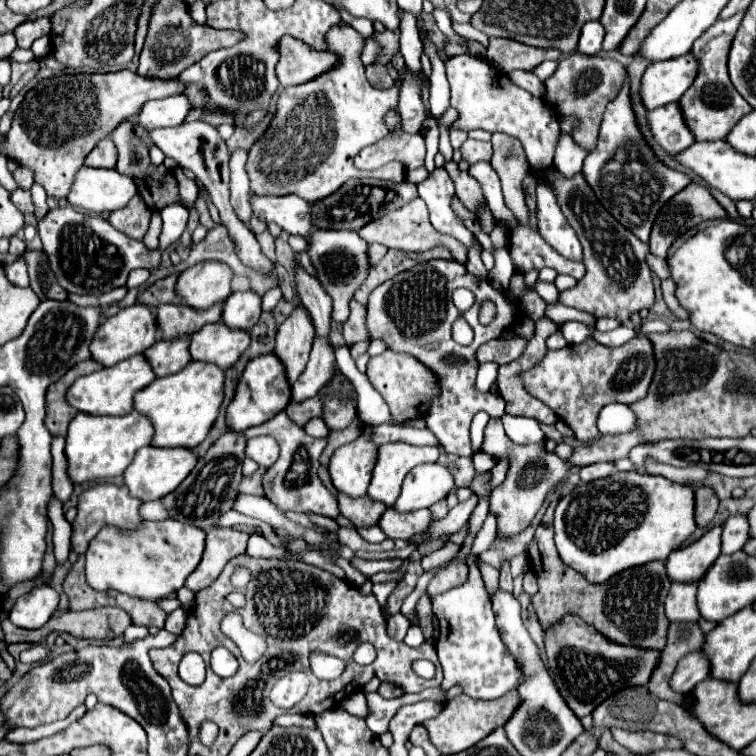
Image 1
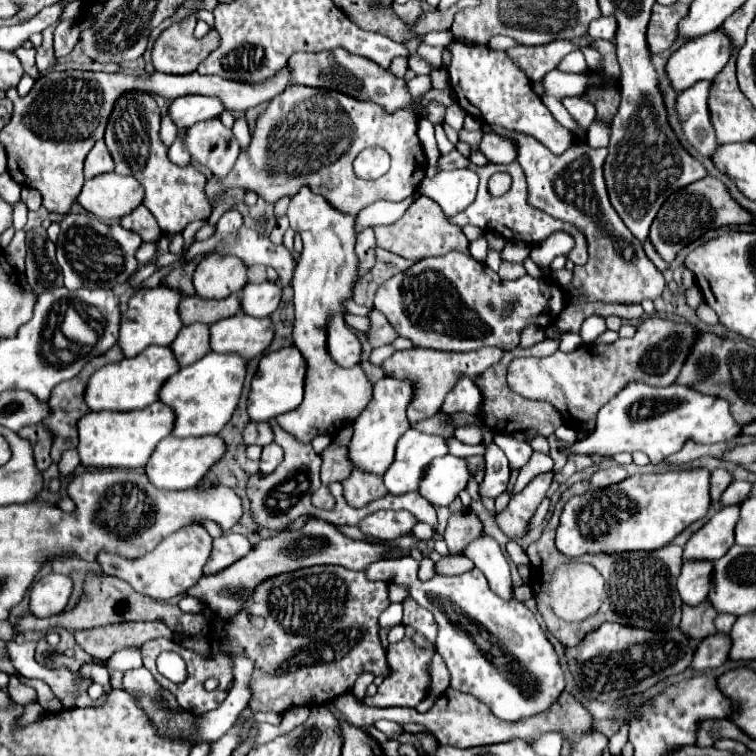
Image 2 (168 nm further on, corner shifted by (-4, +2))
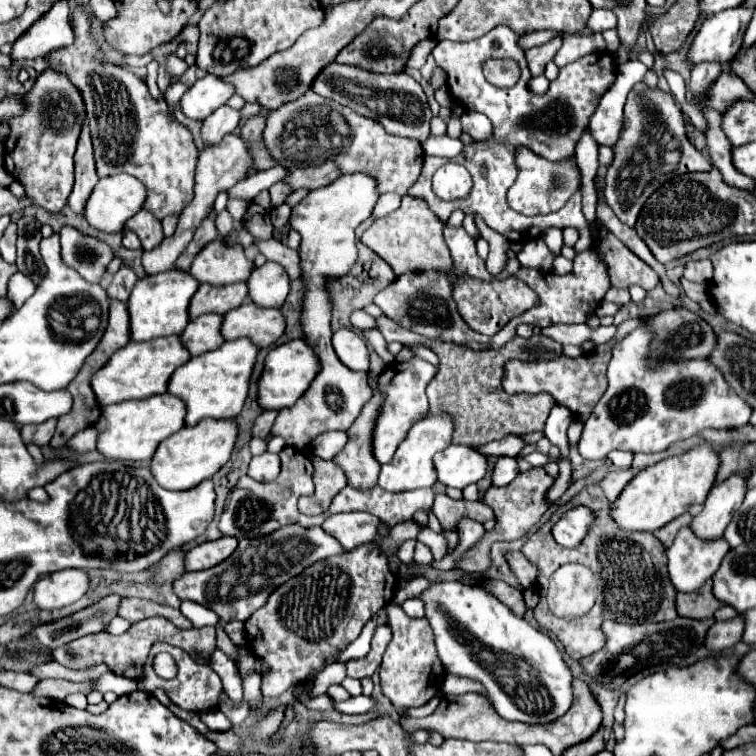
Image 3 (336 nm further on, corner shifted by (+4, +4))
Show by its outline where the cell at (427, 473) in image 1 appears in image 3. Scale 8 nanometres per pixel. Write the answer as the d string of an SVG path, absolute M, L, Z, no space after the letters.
M449 446L433 456L437 482L463 490L467 484L479 482L487 472L485 456L469 446Z

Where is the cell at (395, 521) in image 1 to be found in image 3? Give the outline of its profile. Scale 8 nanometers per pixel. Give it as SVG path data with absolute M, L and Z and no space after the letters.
M349 512L333 514L321 526L325 528L325 532L335 536L341 542L341 546L353 550L361 544L373 542L379 524L381 520L369 512Z

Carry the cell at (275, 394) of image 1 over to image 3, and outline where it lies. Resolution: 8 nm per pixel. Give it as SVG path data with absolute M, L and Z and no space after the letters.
M291 340L285 344L275 346L263 364L263 372L259 376L259 388L257 388L257 402L261 410L283 410L287 406L293 406L295 400L305 392L305 388L311 384L313 376L317 374L317 356L313 350L305 344L305 340Z

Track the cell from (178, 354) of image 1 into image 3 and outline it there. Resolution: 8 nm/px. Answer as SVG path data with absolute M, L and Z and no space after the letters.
M205 314L187 324L187 328L179 334L185 348L189 348L191 356L205 354L209 350L219 348L225 340L221 340L221 316Z

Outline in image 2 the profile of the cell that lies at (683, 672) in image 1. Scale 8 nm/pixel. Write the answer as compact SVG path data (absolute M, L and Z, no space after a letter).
M717 632L697 646L695 658L693 658L693 668L695 670L709 670L709 668L719 668L727 658L729 658L729 634Z

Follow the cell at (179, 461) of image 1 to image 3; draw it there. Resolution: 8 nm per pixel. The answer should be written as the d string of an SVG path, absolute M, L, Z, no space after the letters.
M201 420L197 426L185 426L181 432L165 438L151 460L151 474L159 486L167 490L187 490L211 478L227 464L237 440L237 424L233 420Z

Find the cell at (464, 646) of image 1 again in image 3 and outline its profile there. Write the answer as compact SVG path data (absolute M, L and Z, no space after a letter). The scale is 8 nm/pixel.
M437 582L419 600L425 604L425 618L435 632L435 646L445 672L481 682L501 718L545 724L569 710L571 672L545 632L533 628L481 586Z

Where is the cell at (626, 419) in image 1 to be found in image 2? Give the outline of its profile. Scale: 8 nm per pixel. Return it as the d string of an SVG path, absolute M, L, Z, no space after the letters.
M629 382L599 410L595 430L585 440L573 444L571 452L609 458L619 452L641 450L649 456L651 464L659 464L667 456L679 452L687 440L693 440L697 444L713 444L731 440L739 432L741 426L735 422L729 410L729 402L725 402L723 398L713 398L679 384L655 388L643 382Z

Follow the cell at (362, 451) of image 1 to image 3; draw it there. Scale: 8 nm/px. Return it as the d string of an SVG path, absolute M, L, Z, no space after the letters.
M411 358L409 362L393 362L387 366L389 370L385 370L379 376L379 390L385 396L379 416L375 420L375 428L373 428L373 456L379 464L387 464L397 446L401 444L401 440L405 438L407 430L413 426L413 422L422 420L426 417L429 410L429 401L426 394L426 388L431 382L431 378L437 374L437 366L419 358Z

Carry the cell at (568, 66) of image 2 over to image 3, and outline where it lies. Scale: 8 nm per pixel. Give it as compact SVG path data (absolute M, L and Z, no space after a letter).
M569 34L563 38L563 46L555 54L555 64L557 66L567 66L585 54L591 52L603 52L605 50L605 40L601 34L591 34L591 36L581 36L581 34Z

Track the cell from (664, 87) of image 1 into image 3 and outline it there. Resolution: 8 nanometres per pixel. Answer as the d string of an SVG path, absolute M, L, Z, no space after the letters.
M737 6L705 18L687 50L687 62L691 66L701 62L731 62L741 48L743 32L751 20L751 14L753 10Z

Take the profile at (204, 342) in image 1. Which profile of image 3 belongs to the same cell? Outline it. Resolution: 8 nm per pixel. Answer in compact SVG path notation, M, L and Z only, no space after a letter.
M251 302L227 312L221 322L221 336L225 340L249 338L255 346L267 348L277 342L285 330L281 310L257 308Z

